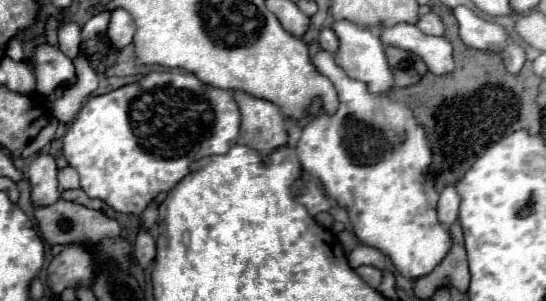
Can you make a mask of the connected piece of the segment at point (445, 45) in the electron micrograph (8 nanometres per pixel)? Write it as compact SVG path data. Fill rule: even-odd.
M399 24L387 30L379 30L379 38L383 40L383 44L399 46L403 50L411 50L413 54L419 54L423 62L427 62L427 68L437 76L449 74L455 68L451 42L447 38L427 36L417 26Z

